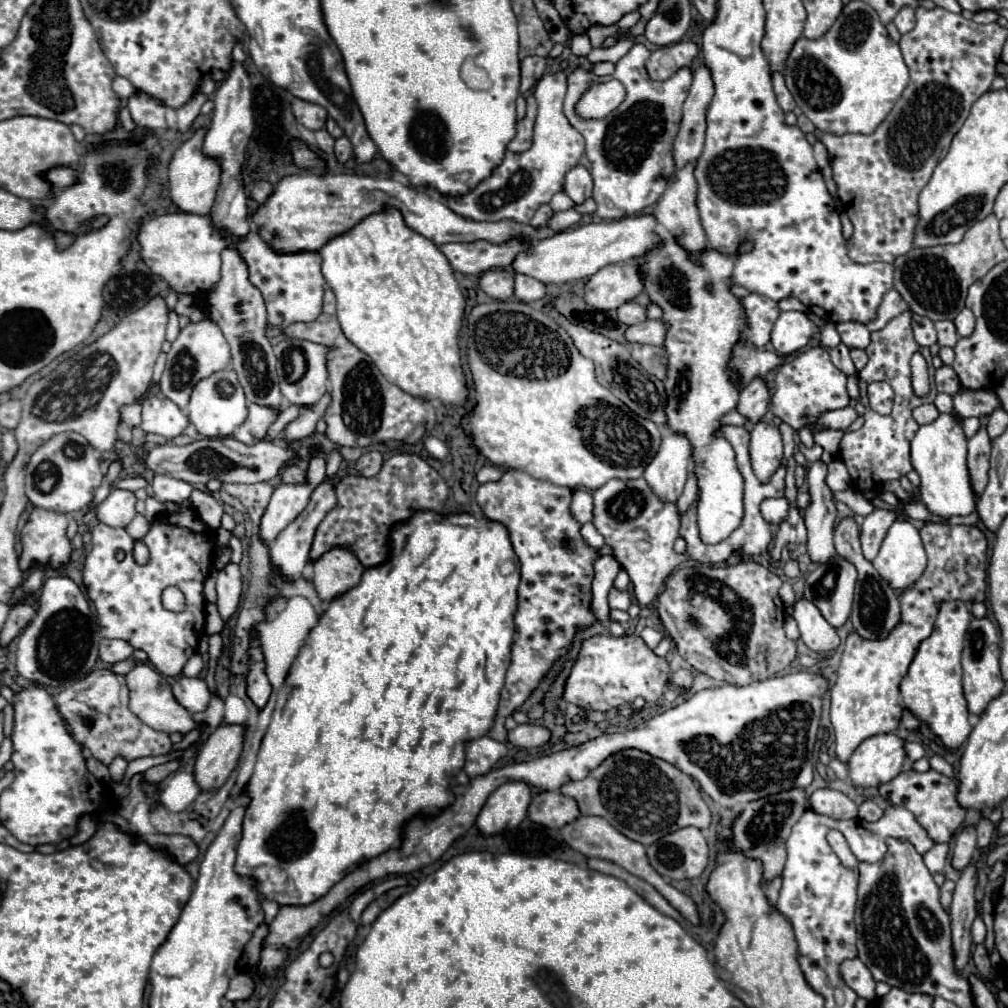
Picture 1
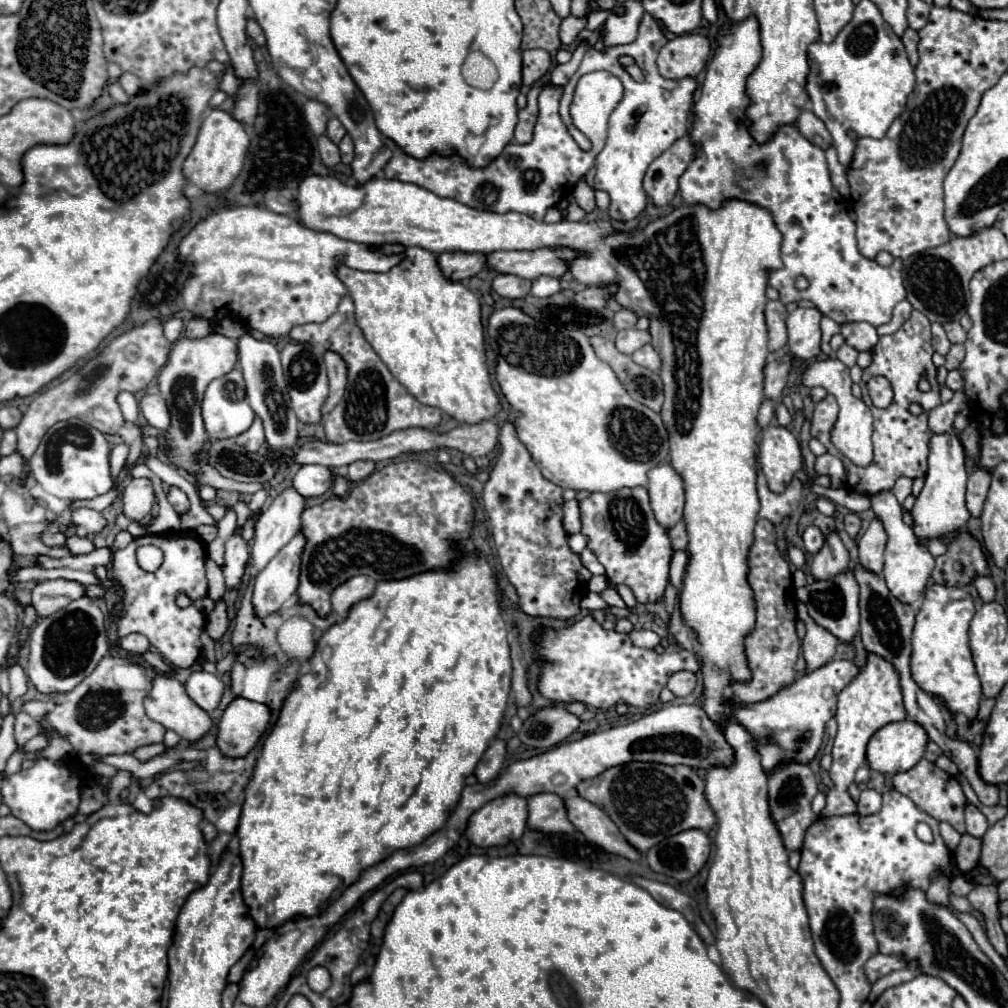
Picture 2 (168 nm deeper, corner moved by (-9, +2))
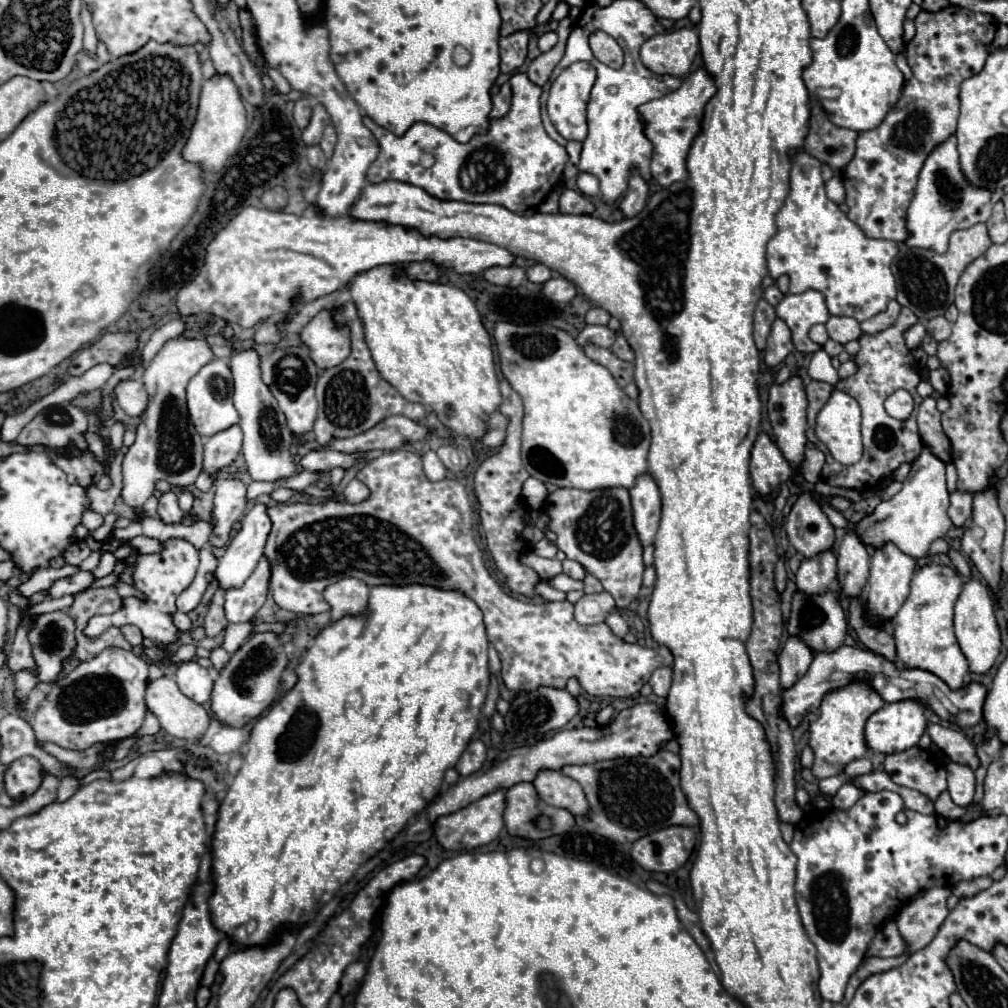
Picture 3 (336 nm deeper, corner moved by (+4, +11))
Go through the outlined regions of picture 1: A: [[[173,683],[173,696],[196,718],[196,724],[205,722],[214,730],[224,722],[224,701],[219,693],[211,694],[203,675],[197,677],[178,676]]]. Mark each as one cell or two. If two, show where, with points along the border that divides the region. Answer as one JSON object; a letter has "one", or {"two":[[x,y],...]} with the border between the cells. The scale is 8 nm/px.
{"A":{"two":[[212,694],[206,707],[200,712],[192,714]]}}

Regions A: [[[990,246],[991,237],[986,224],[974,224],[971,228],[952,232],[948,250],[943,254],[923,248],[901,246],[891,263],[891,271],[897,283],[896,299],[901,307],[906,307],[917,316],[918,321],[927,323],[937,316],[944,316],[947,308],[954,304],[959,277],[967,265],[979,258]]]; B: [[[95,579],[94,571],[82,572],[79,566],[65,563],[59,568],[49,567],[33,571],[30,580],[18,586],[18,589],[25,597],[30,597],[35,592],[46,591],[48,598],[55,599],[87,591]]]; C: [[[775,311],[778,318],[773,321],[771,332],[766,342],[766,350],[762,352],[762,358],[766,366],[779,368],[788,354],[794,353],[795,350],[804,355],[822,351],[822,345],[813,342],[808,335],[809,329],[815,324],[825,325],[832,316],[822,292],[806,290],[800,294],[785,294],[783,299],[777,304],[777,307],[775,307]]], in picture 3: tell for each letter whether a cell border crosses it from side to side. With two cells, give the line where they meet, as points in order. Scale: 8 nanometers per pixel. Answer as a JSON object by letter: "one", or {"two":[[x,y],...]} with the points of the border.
{"A":"one","B":{"two":[[79,571],[70,576],[57,579],[45,590]]},"C":{"two":[[778,318],[790,329],[791,340],[795,349]]}}

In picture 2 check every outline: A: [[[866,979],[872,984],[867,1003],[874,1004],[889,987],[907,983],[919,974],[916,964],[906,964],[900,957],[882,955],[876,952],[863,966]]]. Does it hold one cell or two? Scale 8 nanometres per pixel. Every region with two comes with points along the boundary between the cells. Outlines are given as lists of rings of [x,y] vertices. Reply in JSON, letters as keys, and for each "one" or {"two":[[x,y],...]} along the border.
{"A":{"two":[[907,965],[892,970],[872,984]]}}

